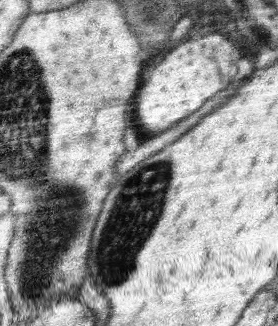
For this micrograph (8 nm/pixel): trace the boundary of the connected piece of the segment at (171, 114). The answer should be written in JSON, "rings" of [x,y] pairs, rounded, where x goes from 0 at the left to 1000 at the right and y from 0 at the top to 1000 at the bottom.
{"rings":[[[752,104],[709,123],[673,117],[622,141],[550,206],[493,291],[486,331],[522,411],[615,396],[633,374],[709,344],[723,322],[824,264],[867,160],[795,104]]]}

